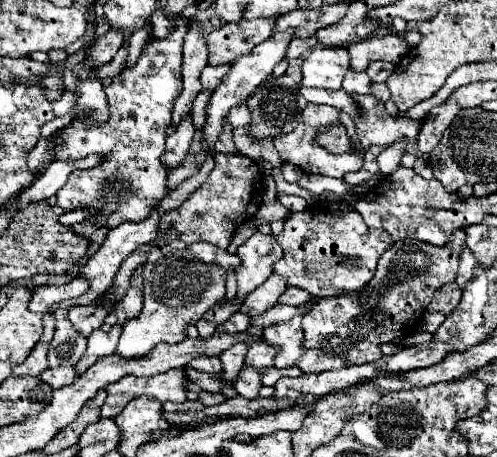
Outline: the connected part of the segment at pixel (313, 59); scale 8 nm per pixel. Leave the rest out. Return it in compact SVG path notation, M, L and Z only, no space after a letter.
M315 48L303 60L303 86L339 90L349 70L347 48Z

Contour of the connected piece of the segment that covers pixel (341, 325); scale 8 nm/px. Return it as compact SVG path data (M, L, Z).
M457 230L443 246L421 244L421 240L395 242L379 258L371 282L355 292L319 300L313 310L303 316L305 354L297 360L297 366L309 374L379 360L383 356L379 344L411 336L421 324L421 312L431 302L431 294L455 280L463 244L465 230Z

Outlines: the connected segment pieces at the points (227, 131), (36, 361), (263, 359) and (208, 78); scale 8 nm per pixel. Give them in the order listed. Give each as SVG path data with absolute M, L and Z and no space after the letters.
M225 122L223 132L219 136L219 142L215 144L215 150L223 152L223 154L237 154L239 152L237 146L235 146L235 142L233 142L233 128L231 128L231 124Z
M43 316L43 334L41 334L41 340L35 344L31 356L25 358L25 362L17 364L17 368L13 368L13 376L37 376L41 370L47 368L47 348L49 348L49 342L53 338L53 332L55 332L55 320L53 316Z
M255 342L255 344L251 344L251 348L249 348L249 352L247 352L247 358L245 358L245 366L251 366L251 368L257 368L257 370L261 370L261 368L267 368L267 366L273 366L273 356L275 356L275 348L271 348L271 346L267 346L267 344L259 344L259 342Z
M225 64L225 66L207 66L207 68L201 72L201 86L203 86L205 90L215 90L215 88L221 84L225 72L229 72L229 66L227 66L227 64Z

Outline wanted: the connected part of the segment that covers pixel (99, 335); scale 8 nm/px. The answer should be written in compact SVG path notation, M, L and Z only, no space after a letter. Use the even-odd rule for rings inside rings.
M121 326L119 328L111 328L109 332L103 332L103 330L93 330L93 334L89 336L89 344L87 344L87 350L83 354L83 358L77 362L77 372L81 374L83 370L87 370L97 358L101 356L109 356L115 352L115 346L117 346L117 340L119 340L119 334L121 334Z

